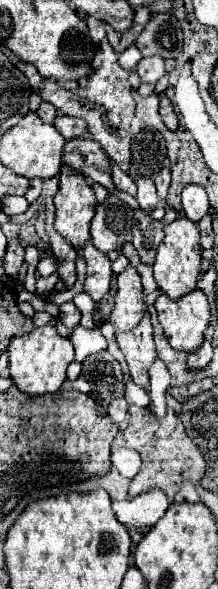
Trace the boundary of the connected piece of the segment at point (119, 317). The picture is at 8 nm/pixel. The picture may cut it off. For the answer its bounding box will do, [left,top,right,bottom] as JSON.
[108,265,144,332]

